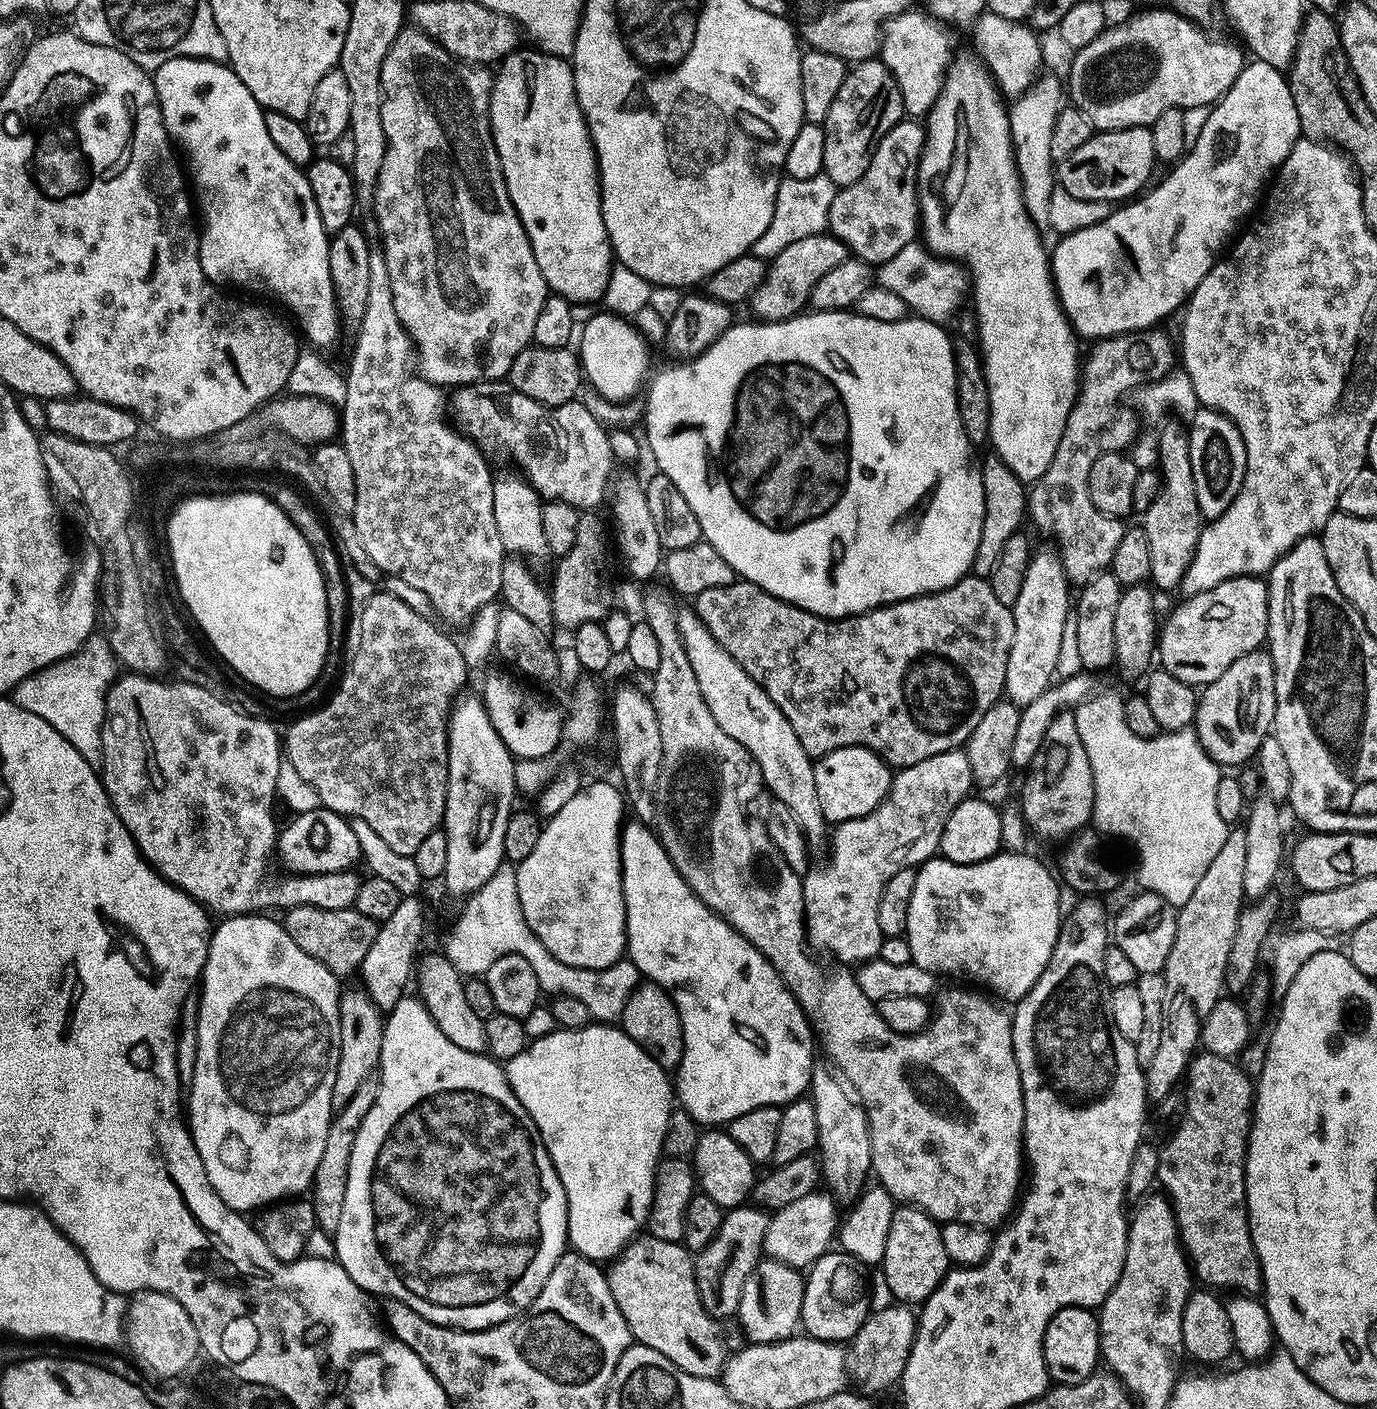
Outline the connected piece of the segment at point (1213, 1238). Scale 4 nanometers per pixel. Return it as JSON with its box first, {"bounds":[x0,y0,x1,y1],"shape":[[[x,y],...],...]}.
{"bounds":[1156,1050,1264,1294],"shape":[[[1200,1050],[1192,1056],[1191,1060],[1187,1065],[1186,1071],[1186,1083],[1188,1085],[1184,1088],[1184,1100],[1182,1096],[1182,1112],[1184,1108],[1184,1117],[1180,1120],[1180,1125],[1177,1126],[1176,1129],[1172,1132],[1172,1137],[1169,1138],[1168,1141],[1163,1141],[1162,1147],[1160,1148],[1160,1161],[1158,1162],[1158,1170],[1156,1171],[1156,1178],[1161,1188],[1163,1195],[1167,1196],[1169,1200],[1172,1201],[1172,1209],[1174,1210],[1174,1214],[1176,1215],[1176,1225],[1178,1226],[1178,1230],[1180,1231],[1180,1243],[1184,1245],[1185,1252],[1188,1253],[1188,1263],[1192,1265],[1192,1270],[1197,1281],[1200,1280],[1202,1283],[1201,1285],[1207,1286],[1209,1289],[1212,1290],[1221,1290],[1220,1288],[1232,1288],[1228,1290],[1235,1290],[1237,1293],[1240,1294],[1256,1294],[1261,1291],[1263,1282],[1264,1282],[1264,1275],[1260,1273],[1260,1259],[1258,1258],[1258,1254],[1256,1253],[1256,1247],[1254,1246],[1254,1242],[1252,1241],[1252,1235],[1250,1234],[1250,1226],[1248,1225],[1248,1201],[1244,1198],[1244,1159],[1246,1158],[1246,1154],[1248,1153],[1248,1135],[1250,1134],[1250,1130],[1252,1129],[1252,1110],[1254,1107],[1254,1080],[1253,1077],[1248,1077],[1246,1073],[1243,1072],[1242,1069],[1236,1065],[1237,1061],[1235,1059],[1226,1057],[1226,1056],[1219,1056],[1218,1054],[1210,1054],[1209,1052]]]}

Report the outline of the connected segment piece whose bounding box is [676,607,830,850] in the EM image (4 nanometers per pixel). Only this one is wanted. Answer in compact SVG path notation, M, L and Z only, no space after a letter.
M691 607L680 608L676 614L678 630L682 634L682 642L686 650L686 658L690 658L690 667L698 677L698 690L702 690L702 698L706 698L706 706L710 706L710 714L714 714L714 722L734 738L734 742L742 742L760 771L763 787L772 791L772 800L782 802L786 810L798 822L798 826L808 839L809 849L823 849L830 828L822 814L822 806L818 806L818 790L814 786L813 757L806 754L802 742L798 742L798 734L794 734L794 726L786 722L786 718L770 702L766 690L738 666L734 658L710 634L710 630L698 618Z

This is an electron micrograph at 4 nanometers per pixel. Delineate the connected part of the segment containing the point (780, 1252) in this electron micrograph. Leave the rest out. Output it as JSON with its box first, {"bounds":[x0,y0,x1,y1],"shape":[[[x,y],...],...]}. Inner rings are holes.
{"bounds":[763,1190,838,1270],"shape":[[[817,1190],[806,1194],[806,1198],[798,1198],[798,1202],[790,1202],[790,1206],[782,1206],[771,1213],[766,1226],[763,1255],[770,1260],[777,1260],[797,1270],[807,1270],[817,1258],[833,1247],[834,1237],[838,1232],[838,1216],[836,1220],[836,1204],[827,1191]]]}

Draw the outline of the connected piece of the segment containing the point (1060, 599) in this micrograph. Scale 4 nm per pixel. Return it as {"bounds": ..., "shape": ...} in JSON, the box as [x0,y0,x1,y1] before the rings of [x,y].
{"bounds":[1003,551,1070,708],"shape":[[[1033,551],[1026,570],[1026,582],[1018,593],[1018,602],[1011,605],[1014,618],[1014,642],[1010,658],[1006,658],[1006,682],[1003,695],[1017,708],[1030,706],[1054,682],[1057,675],[1058,650],[1061,649],[1062,630],[1070,615],[1070,581],[1060,561],[1060,553]]]}

